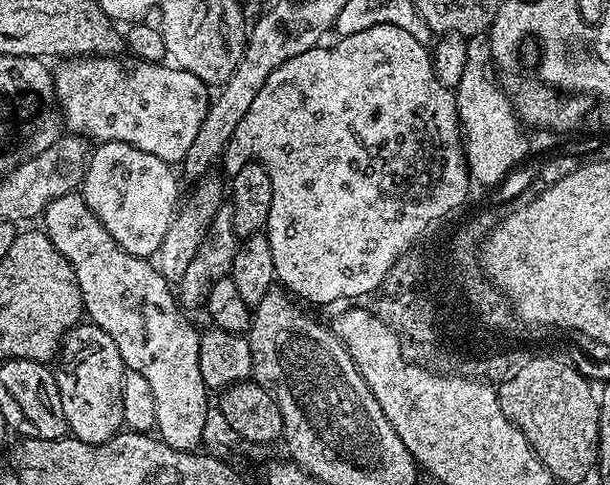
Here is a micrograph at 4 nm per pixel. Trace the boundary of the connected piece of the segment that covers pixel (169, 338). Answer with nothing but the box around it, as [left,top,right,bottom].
[43,192,210,453]

